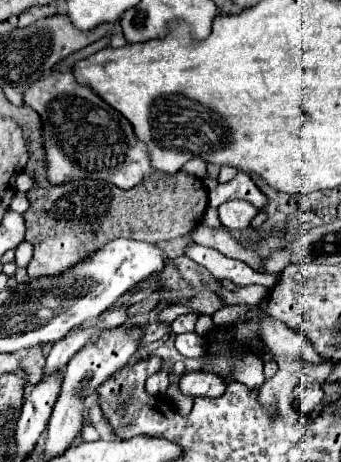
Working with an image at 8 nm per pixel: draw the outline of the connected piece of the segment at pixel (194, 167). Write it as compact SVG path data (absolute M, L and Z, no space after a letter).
M197 156L188 161L178 172L184 172L184 174L196 176L196 178L204 178L206 176L206 162Z

